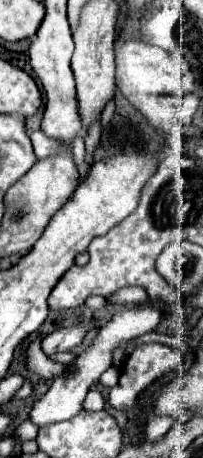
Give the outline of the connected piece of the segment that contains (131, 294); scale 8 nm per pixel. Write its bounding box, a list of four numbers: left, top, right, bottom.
[107,287,148,305]

